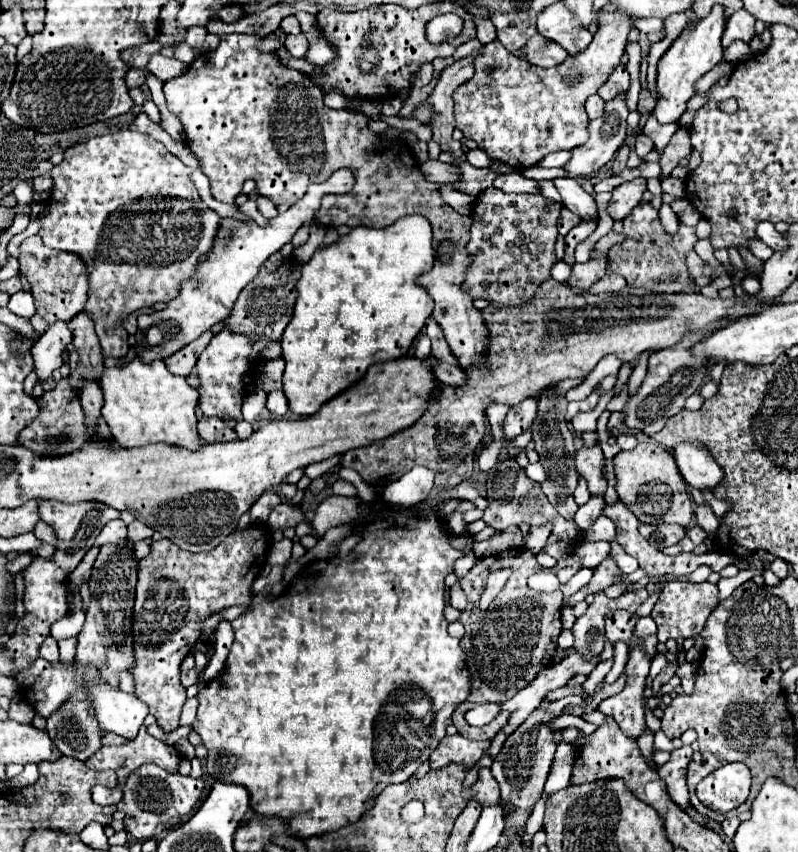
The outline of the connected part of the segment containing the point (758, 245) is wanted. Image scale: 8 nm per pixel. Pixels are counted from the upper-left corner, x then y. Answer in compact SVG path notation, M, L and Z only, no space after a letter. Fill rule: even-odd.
M755 239L755 241L751 243L751 251L753 251L753 255L759 257L761 261L767 261L767 259L773 255L773 251L771 251L761 239Z

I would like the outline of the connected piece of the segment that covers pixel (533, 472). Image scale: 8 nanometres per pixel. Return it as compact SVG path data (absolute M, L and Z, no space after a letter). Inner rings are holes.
M537 463L537 465L527 465L527 467L525 467L525 475L527 475L529 479L537 481L537 483L541 483L541 481L547 479L547 473L545 473L545 469L543 469L539 463Z

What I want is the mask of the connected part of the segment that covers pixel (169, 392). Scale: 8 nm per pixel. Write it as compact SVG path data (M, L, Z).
M133 359L125 367L105 369L101 389L105 395L105 407L101 415L119 447L131 449L149 443L181 445L189 451L197 451L201 447L195 417L199 393L189 387L183 377L171 375L161 359L149 365L145 365L141 359Z

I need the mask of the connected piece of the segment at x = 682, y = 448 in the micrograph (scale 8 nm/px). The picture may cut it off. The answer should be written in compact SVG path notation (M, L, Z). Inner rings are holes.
M681 443L673 449L679 473L687 485L699 491L713 491L723 481L723 469L715 463L709 451L701 445Z

